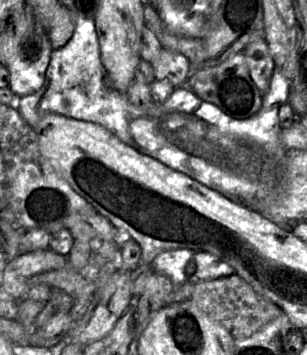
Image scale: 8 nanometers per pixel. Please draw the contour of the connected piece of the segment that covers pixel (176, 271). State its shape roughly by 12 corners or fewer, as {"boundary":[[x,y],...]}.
{"boundary":[[164,251],[151,264],[174,285],[188,281],[187,266],[195,252]]}

